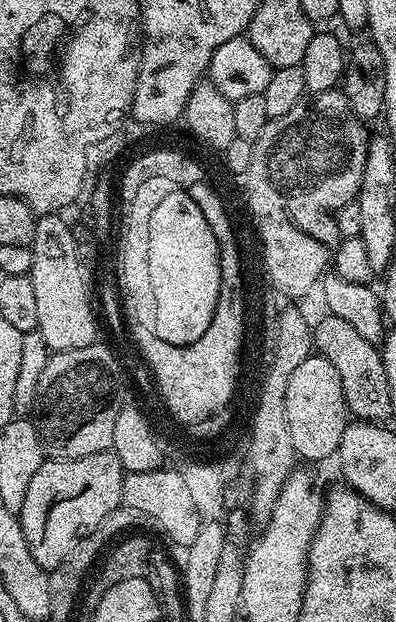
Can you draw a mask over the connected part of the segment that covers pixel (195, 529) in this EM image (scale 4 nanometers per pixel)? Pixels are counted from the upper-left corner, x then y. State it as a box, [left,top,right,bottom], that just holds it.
[121,467,202,547]

